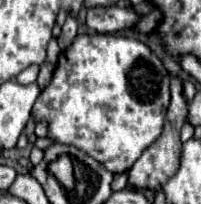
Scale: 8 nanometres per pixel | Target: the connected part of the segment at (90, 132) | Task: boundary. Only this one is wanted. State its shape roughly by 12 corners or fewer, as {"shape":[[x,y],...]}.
{"shape":[[76,35],[34,123],[110,173],[162,133],[170,75],[138,39]]}

